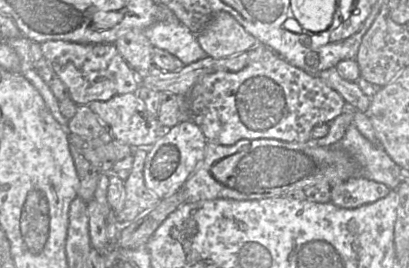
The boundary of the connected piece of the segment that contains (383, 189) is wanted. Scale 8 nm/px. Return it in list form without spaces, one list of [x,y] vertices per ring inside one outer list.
[[[354,176],[331,188],[331,202],[342,208],[357,208],[384,198],[391,189],[378,181]]]

